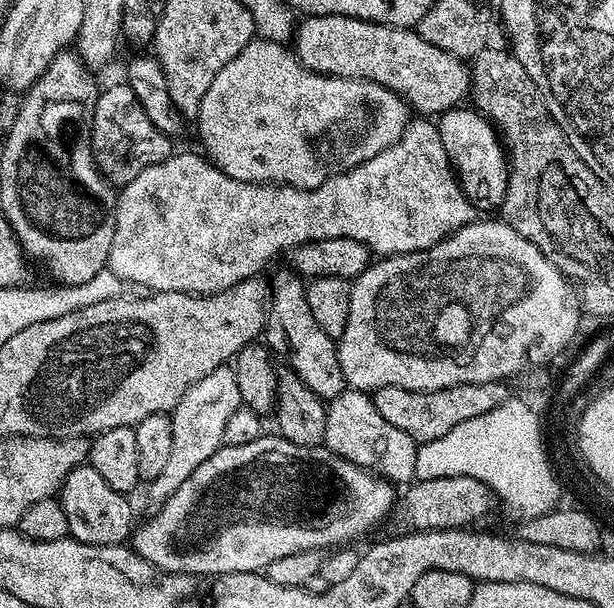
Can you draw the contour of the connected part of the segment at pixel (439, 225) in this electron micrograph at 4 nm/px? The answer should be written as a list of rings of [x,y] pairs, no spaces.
[[[414,120],[406,127],[406,131],[388,148],[382,152],[376,152],[372,160],[360,164],[351,170],[345,170],[331,178],[326,178],[324,184],[320,184],[311,190],[301,190],[295,186],[283,186],[281,184],[267,184],[264,182],[241,182],[232,176],[228,176],[223,170],[219,170],[213,162],[207,160],[201,153],[178,154],[171,153],[160,164],[151,164],[136,176],[127,186],[121,187],[114,207],[114,235],[112,236],[112,248],[108,268],[116,272],[118,278],[129,282],[138,283],[139,287],[150,292],[167,290],[168,292],[184,292],[185,294],[215,294],[224,292],[224,288],[232,288],[232,284],[240,284],[240,280],[257,278],[263,272],[262,269],[270,262],[273,254],[289,251],[291,246],[299,246],[305,242],[319,242],[320,240],[332,240],[333,238],[347,238],[348,240],[360,240],[366,243],[366,247],[378,256],[393,256],[395,254],[411,254],[432,248],[440,240],[444,240],[452,232],[464,228],[468,223],[475,221],[476,211],[473,204],[464,196],[462,186],[458,183],[457,173],[448,160],[448,152],[444,152],[444,140],[440,140],[440,132],[437,125],[430,120]]]

